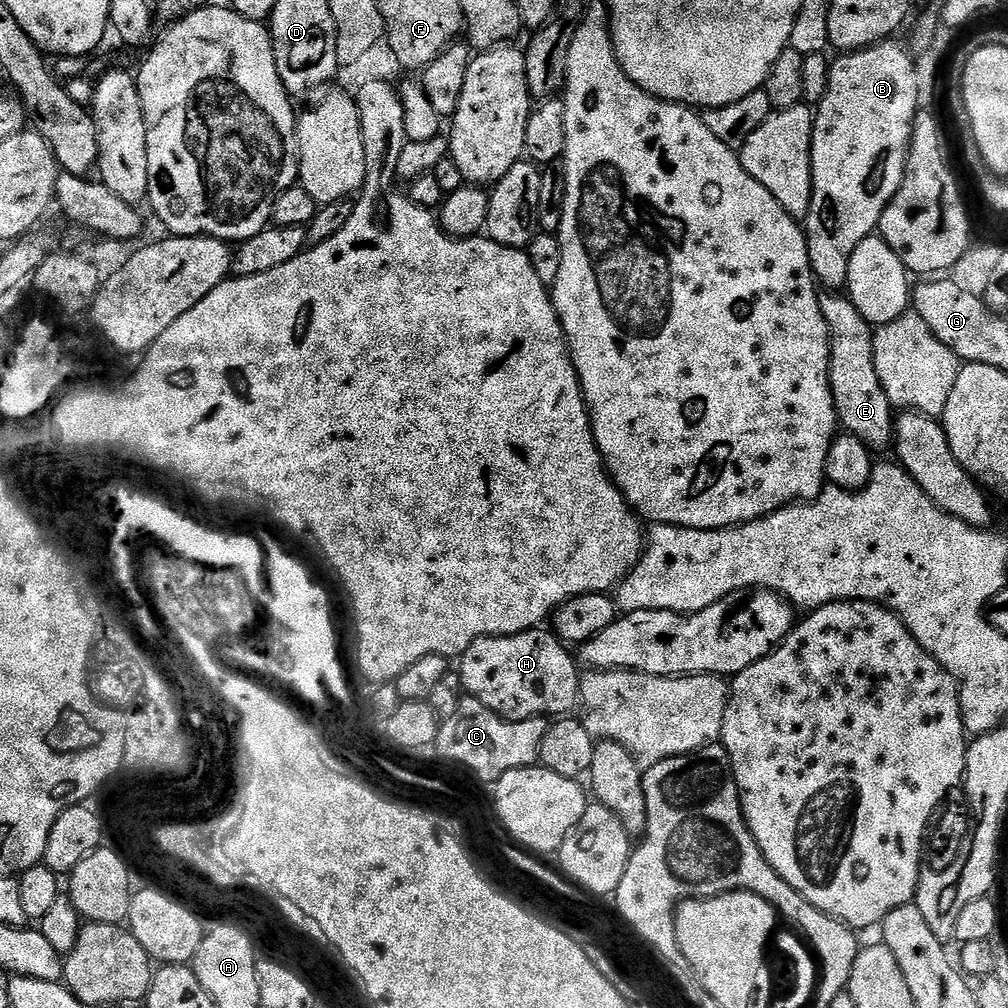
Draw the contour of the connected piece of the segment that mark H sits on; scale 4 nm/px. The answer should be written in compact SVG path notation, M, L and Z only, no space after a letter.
M531 628L513 636L483 636L475 640L459 657L458 675L463 691L473 696L504 720L529 720L535 716L560 718L577 707L580 699L581 669L575 655L567 652L559 636L548 630Z

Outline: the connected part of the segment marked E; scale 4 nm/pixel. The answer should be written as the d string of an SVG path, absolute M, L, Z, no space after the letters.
M821 295L820 305L830 334L830 390L839 427L847 435L860 439L873 453L879 454L883 448L891 449L896 422L890 398L886 398L886 390L882 390L882 382L878 382L878 370L874 370L874 328L847 295Z

